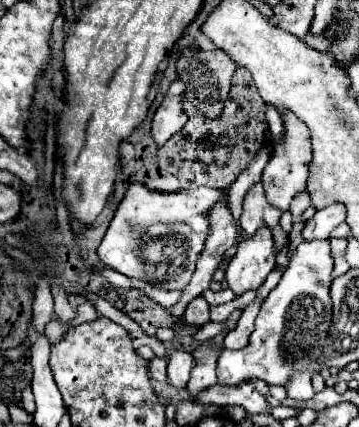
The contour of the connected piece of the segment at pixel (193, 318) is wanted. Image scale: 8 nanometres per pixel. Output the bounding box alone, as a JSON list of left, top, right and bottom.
[183,297,209,327]

